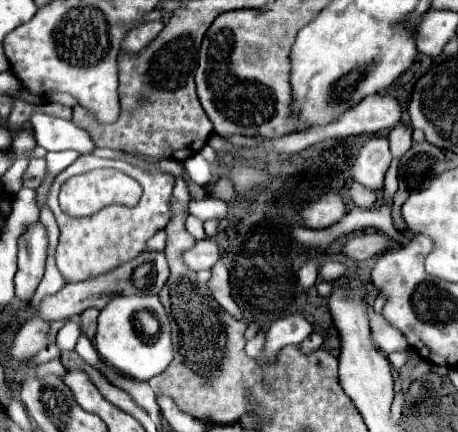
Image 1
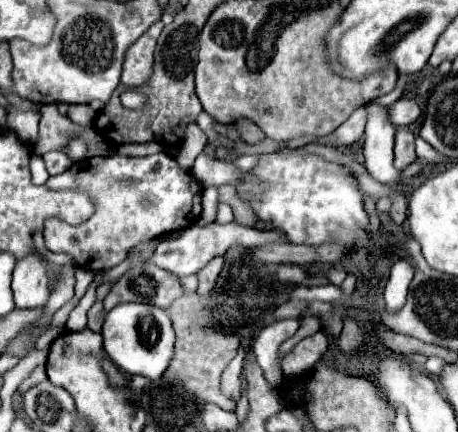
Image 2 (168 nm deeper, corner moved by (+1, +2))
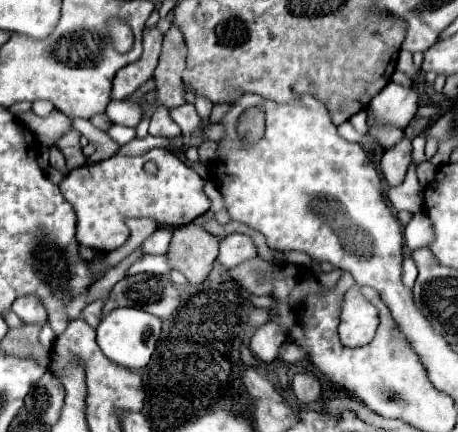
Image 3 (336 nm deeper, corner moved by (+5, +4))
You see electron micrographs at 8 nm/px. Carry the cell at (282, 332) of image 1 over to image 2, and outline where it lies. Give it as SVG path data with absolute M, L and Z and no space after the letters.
M282 319L282 321L274 321L268 327L264 327L260 331L260 335L256 337L252 351L256 355L258 365L264 369L264 377L270 381L270 385L278 387L278 375L282 377L282 371L276 363L278 359L278 347L290 339L300 327L300 319Z

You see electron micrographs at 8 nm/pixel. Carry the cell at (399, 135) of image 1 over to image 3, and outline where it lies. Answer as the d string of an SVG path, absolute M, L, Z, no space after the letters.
M408 137L398 141L392 149L384 151L380 161L380 171L388 181L388 185L400 185L410 163L412 163L412 145Z

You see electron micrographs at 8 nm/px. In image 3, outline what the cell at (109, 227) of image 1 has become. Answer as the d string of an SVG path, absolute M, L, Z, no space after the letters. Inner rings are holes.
M152 149L140 157L114 155L100 163L86 163L72 169L58 187L76 209L76 241L104 253L114 251L128 241L130 229L124 223L126 217L148 217L158 225L182 227L210 209L210 201L202 189L204 179L166 149ZM146 161L154 161L158 165L156 175L148 175L144 171Z

